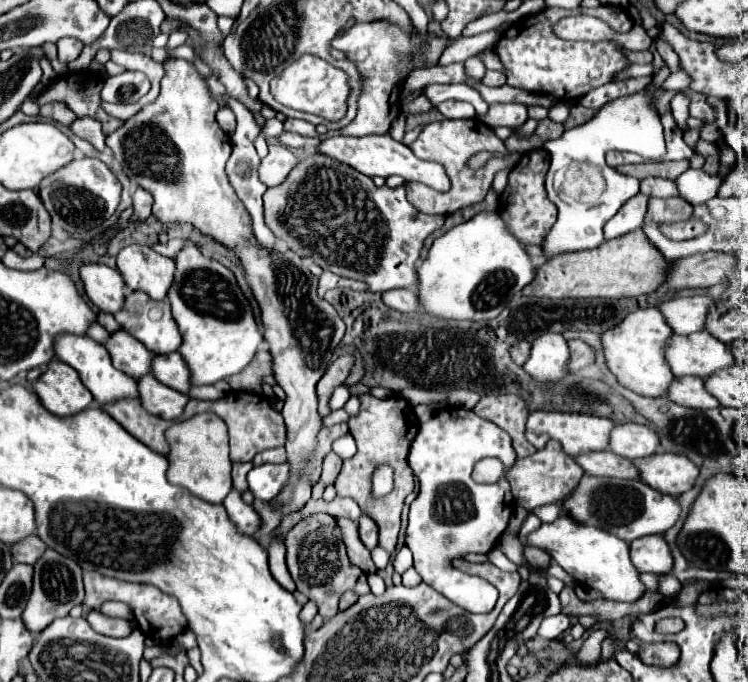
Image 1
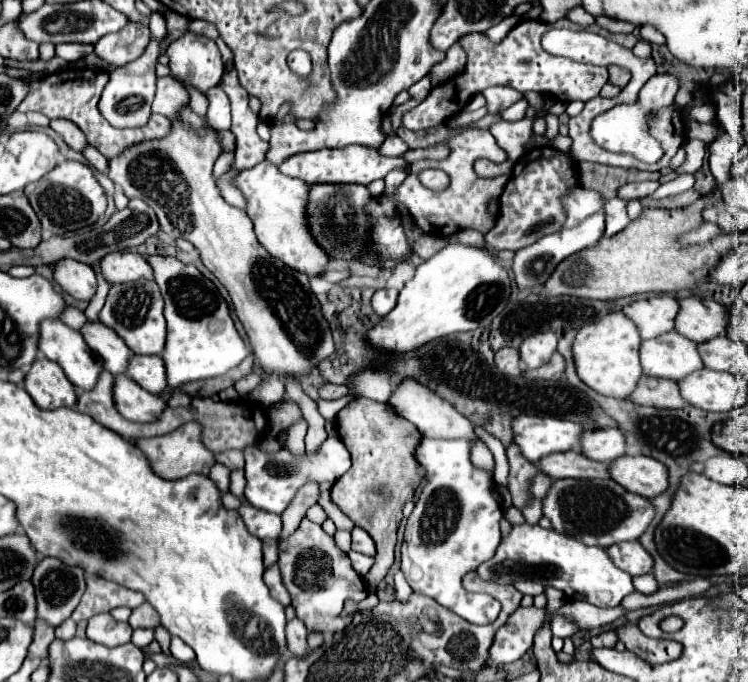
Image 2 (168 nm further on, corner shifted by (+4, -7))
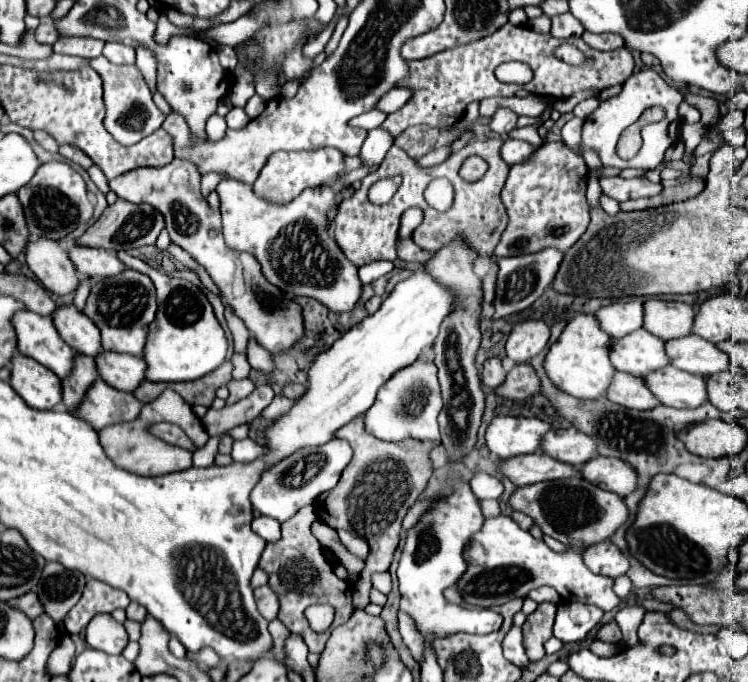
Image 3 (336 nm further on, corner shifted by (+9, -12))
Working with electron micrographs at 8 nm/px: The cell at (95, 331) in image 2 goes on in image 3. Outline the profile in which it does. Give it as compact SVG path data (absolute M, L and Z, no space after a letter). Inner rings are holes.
M74 304L60 306L52 314L52 322L66 344L70 344L72 350L86 354L86 356L98 356L100 352L100 332L90 322L90 318L84 312L78 312Z

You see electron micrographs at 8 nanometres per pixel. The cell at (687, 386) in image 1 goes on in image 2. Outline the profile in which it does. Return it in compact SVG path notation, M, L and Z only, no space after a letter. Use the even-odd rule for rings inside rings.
M643 377L643 383L635 389L635 395L631 395L633 403L639 405L651 405L659 409L685 409L689 403L681 397L679 385L671 379L651 379Z

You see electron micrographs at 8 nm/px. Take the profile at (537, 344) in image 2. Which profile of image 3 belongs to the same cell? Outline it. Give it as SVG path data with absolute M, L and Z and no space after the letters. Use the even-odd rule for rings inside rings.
M542 320L518 322L506 340L506 354L516 364L528 362L546 346L548 338L550 338L550 328L546 326L546 322Z

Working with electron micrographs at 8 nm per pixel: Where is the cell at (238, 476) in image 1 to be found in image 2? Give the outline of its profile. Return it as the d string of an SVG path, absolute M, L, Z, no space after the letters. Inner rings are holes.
M225 451L223 455L215 455L215 459L217 459L217 463L225 465L229 471L237 471L237 469L245 467L243 453L239 453L239 451Z

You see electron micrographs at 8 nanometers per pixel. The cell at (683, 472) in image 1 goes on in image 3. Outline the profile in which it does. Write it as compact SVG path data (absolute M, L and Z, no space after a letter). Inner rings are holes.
M592 458L586 464L578 466L578 472L584 480L590 480L590 484L598 484L600 488L620 494L622 498L636 488L634 468L618 458Z

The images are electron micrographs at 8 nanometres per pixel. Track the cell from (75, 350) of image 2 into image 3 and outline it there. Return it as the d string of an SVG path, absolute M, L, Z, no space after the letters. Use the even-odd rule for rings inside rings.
M24 308L12 316L12 326L16 330L20 354L38 360L60 378L70 374L76 354L58 336L50 316L38 316Z

